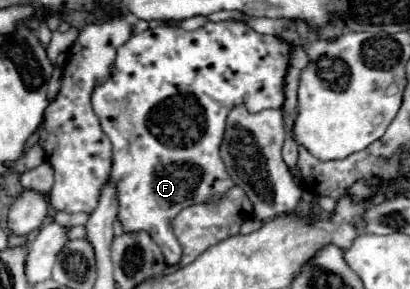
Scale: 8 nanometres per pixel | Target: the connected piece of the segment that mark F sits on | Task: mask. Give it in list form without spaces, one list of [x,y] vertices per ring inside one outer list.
[[[207,22],[205,26],[197,28],[197,30],[183,30],[177,26],[153,26],[147,28],[145,32],[139,32],[135,36],[131,36],[129,42],[125,42],[119,50],[117,50],[117,60],[115,60],[115,68],[113,68],[113,76],[109,78],[109,82],[101,84],[95,88],[93,92],[93,108],[95,114],[101,120],[103,132],[109,136],[111,144],[113,144],[113,168],[111,174],[117,182],[119,188],[119,220],[123,224],[125,232],[137,232],[137,230],[145,230],[161,248],[167,266],[177,266],[181,260],[181,244],[175,240],[175,234],[171,232],[171,216],[177,216],[181,208],[209,200],[213,194],[217,192],[227,192],[233,186],[233,180],[227,176],[227,170],[223,168],[223,162],[219,158],[219,144],[223,140],[223,128],[225,128],[225,118],[227,112],[235,106],[235,104],[247,104],[249,112],[261,112],[265,108],[281,108],[283,106],[283,84],[285,84],[285,74],[289,68],[289,52],[291,46],[287,42],[283,42],[277,36],[267,36],[267,34],[259,34],[255,32],[251,26],[247,26],[245,22]]]

